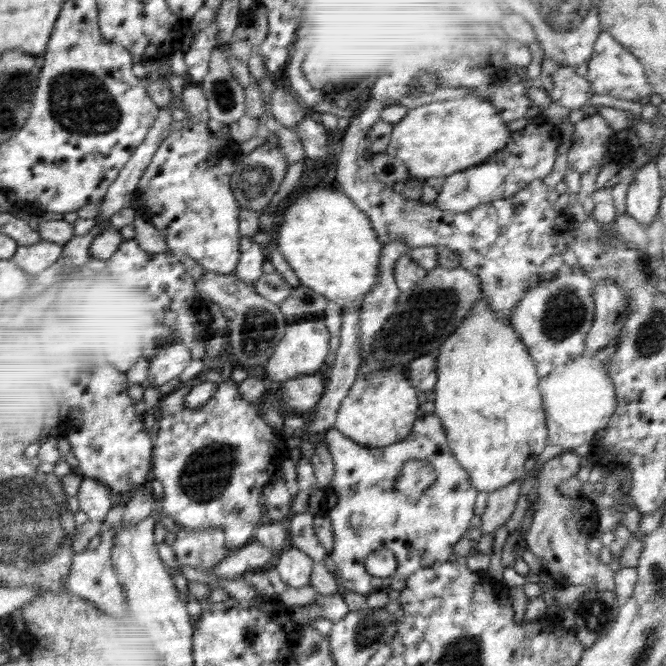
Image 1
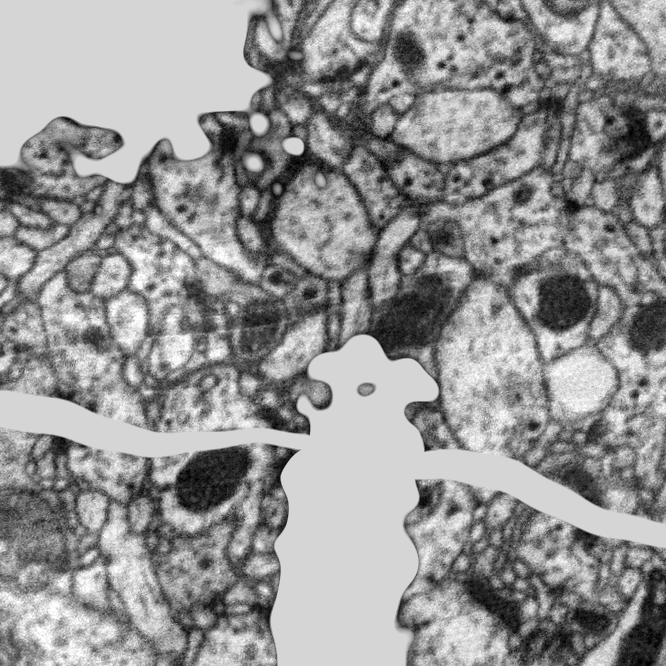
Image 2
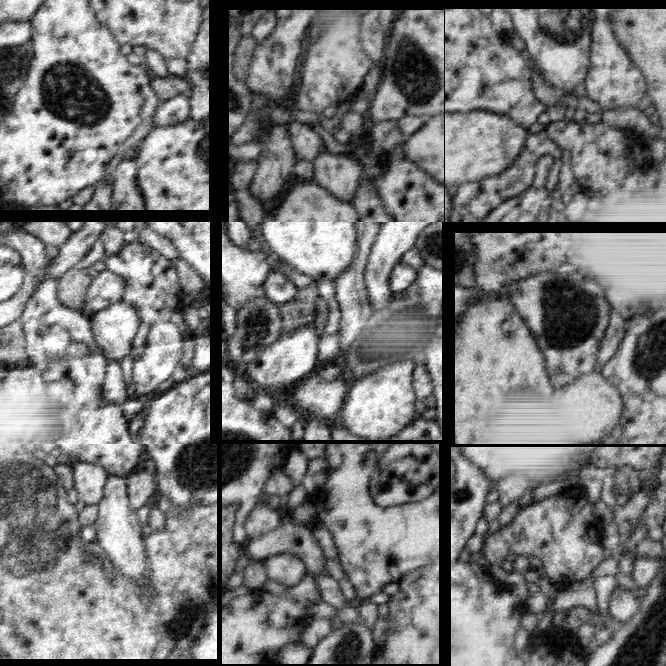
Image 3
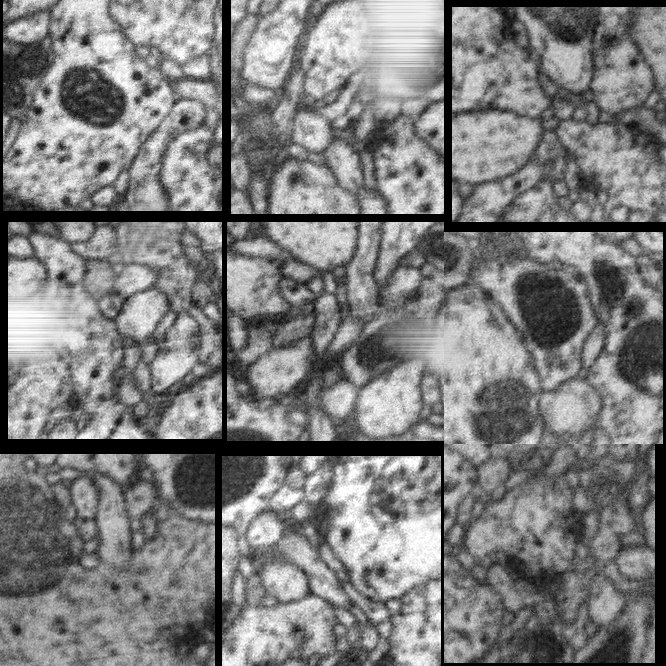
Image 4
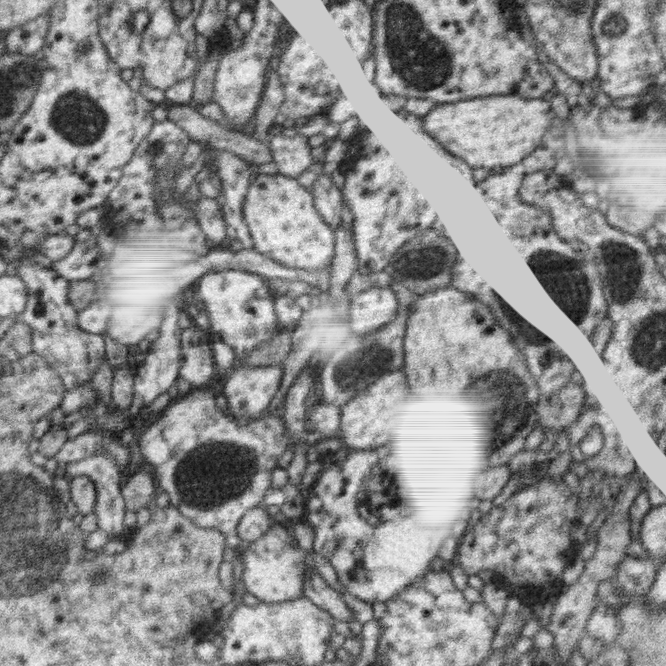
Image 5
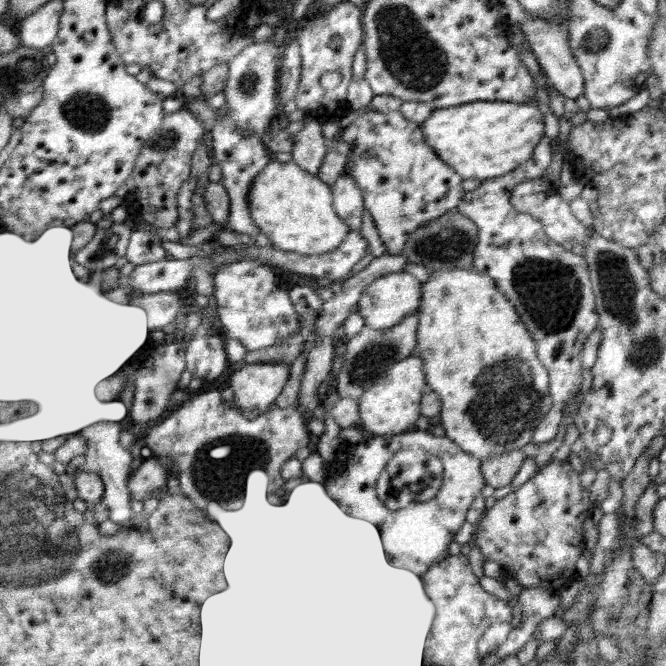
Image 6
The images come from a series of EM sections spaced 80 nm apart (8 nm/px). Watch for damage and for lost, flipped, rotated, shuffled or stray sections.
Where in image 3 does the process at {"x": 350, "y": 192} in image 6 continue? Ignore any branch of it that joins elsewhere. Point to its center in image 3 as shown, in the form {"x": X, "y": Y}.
{"x": 340, "y": 177}

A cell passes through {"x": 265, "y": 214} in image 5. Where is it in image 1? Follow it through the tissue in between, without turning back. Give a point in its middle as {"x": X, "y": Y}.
{"x": 330, "y": 243}

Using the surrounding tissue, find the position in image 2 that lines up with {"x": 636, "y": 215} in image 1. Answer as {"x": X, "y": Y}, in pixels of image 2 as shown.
{"x": 637, "y": 210}

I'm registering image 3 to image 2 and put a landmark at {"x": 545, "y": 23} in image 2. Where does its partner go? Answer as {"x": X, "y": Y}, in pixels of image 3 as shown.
{"x": 542, "y": 48}

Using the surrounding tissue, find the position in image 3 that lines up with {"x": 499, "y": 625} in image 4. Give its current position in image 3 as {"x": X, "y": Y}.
{"x": 518, "y": 632}

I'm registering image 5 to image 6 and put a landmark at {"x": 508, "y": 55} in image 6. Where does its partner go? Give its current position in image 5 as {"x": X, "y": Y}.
{"x": 517, "y": 48}

